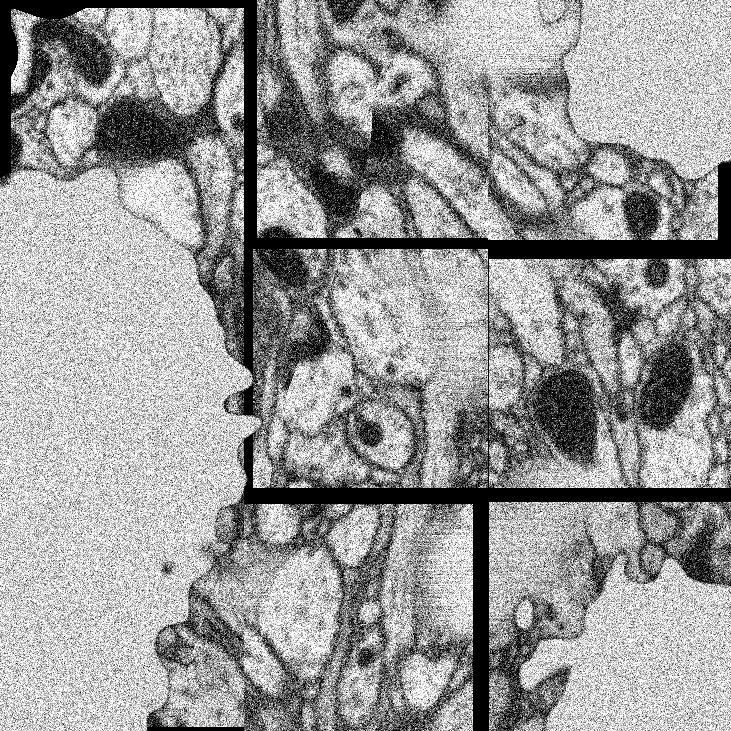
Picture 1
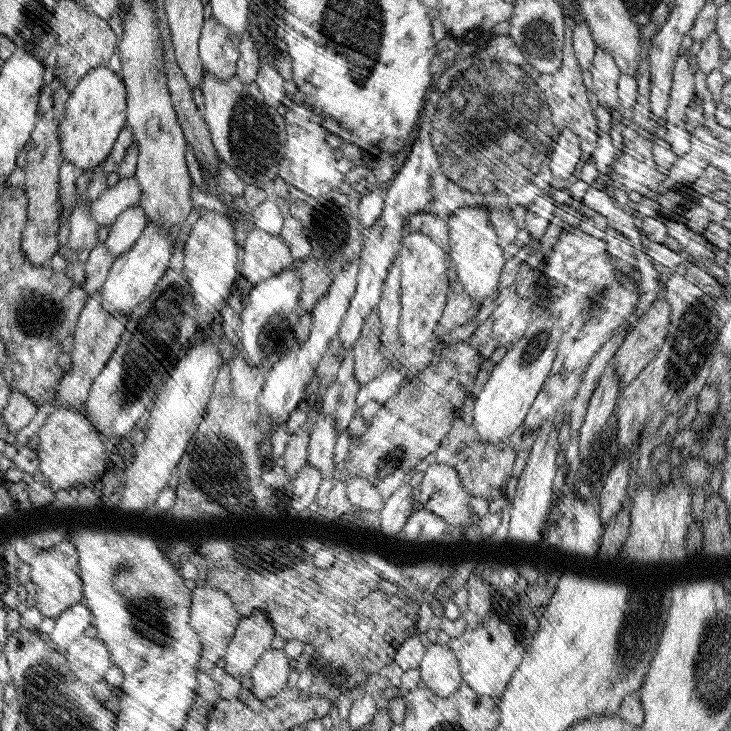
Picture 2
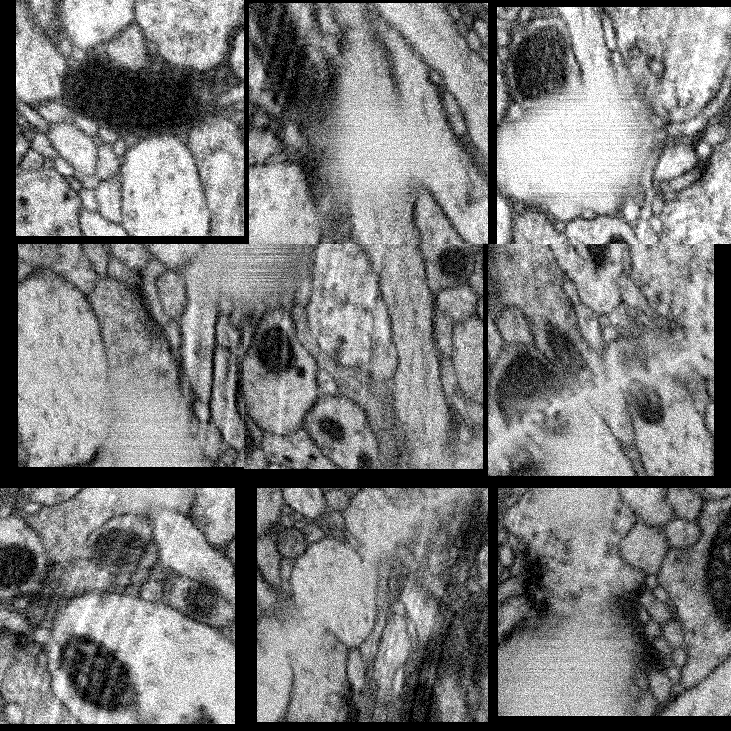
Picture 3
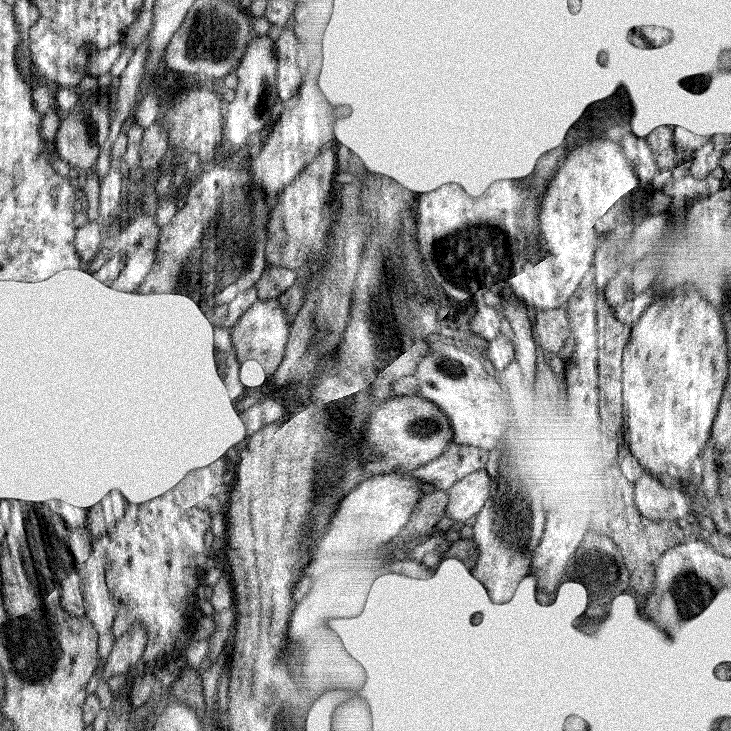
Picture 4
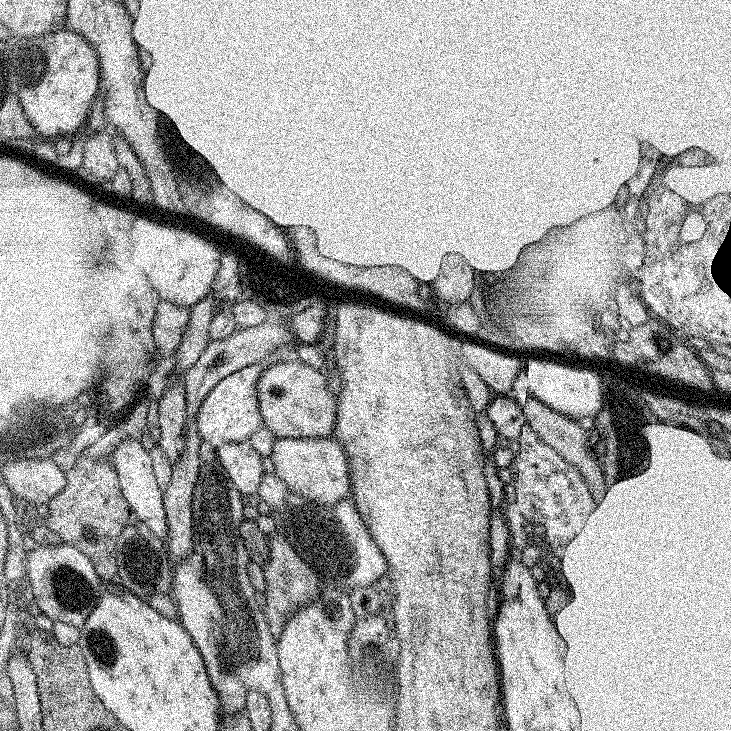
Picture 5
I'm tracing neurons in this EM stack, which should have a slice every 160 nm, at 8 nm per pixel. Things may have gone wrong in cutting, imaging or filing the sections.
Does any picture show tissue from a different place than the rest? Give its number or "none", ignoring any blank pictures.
2

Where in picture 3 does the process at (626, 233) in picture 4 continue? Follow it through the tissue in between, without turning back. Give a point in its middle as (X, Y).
(142, 367)

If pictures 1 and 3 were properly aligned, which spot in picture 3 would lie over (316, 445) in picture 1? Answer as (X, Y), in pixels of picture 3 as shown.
(292, 437)

